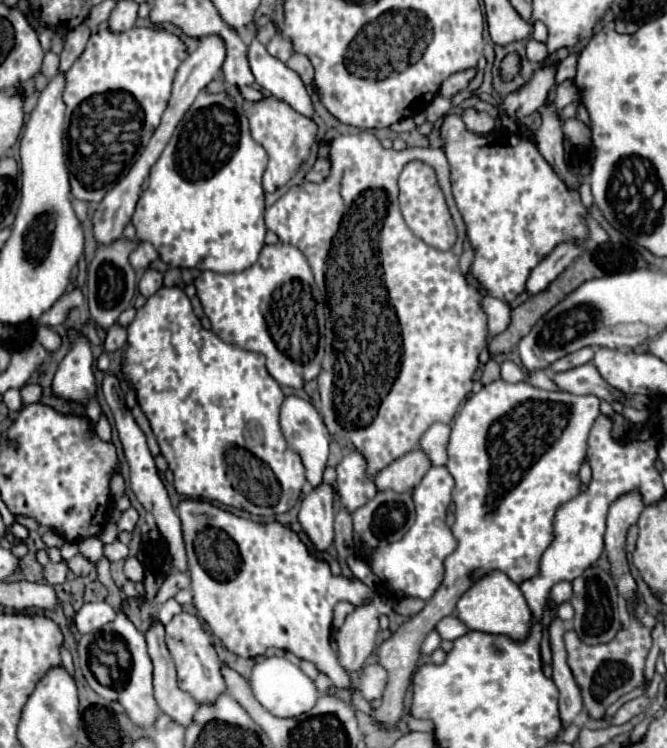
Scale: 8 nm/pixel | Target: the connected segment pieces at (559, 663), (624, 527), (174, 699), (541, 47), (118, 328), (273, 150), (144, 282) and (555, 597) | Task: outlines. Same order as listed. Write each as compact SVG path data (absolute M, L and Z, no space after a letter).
M552 603L552 625L550 625L550 645L552 645L552 655L554 655L554 683L560 691L560 699L558 699L558 709L560 709L560 721L564 727L568 727L576 715L584 709L582 707L582 697L580 697L580 689L574 681L574 675L566 663L566 651L564 651L564 623L556 617L554 613L554 603Z
M628 491L626 495L622 495L622 499L616 499L608 509L608 527L606 527L604 543L612 563L612 573L618 577L618 591L626 601L632 599L638 587L628 571L624 541L626 541L628 527L638 521L638 515L642 513L642 509L644 509L644 503L638 491Z
M156 621L146 633L148 655L154 663L154 699L162 713L174 719L178 725L188 727L198 709L196 701L178 687L176 669L164 643L164 627Z
M530 39L528 41L528 45L526 45L526 57L530 59L530 61L544 61L546 57L548 57L550 53L548 53L548 47L546 47L546 43L542 43L542 41L536 41L536 39Z
M114 323L106 333L104 347L106 351L116 351L118 347L124 347L124 343L126 343L126 329L120 323Z
M264 97L262 101L254 101L254 103L246 101L244 113L250 121L250 131L254 141L258 141L270 157L266 173L262 178L262 185L266 193L274 193L276 189L284 187L298 173L300 165L308 159L310 147L318 135L318 125L312 119L296 113L288 103L276 97Z
M146 269L140 283L138 283L138 291L148 299L152 297L158 289L162 287L162 273L158 273L156 269Z
M561 581L552 587L552 601L554 601L556 605L560 605L560 603L570 600L572 594L573 589L571 582Z

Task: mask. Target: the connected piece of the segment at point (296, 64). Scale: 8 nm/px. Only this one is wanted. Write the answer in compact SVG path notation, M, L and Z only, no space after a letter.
M294 53L294 55L288 59L288 67L294 69L294 71L302 77L304 83L312 83L314 71L312 71L312 65L310 65L310 59L308 59L308 57Z

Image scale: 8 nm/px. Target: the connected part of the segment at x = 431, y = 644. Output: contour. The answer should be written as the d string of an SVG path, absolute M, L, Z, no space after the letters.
M434 629L434 631L430 631L430 635L426 635L426 639L424 639L424 643L422 643L422 653L426 653L426 655L430 655L434 649L438 649L440 647L440 635L438 635L438 631Z

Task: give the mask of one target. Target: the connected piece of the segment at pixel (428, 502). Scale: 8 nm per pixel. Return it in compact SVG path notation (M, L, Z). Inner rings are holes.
M430 467L430 471L414 487L412 493L416 507L416 521L410 527L410 531L402 539L386 547L364 549L370 559L368 561L370 569L382 583L386 583L390 593L394 593L396 597L418 597L426 601L440 587L444 579L444 559L457 547L451 529L446 527L446 511L452 501L450 499L452 487L454 479L446 467Z

